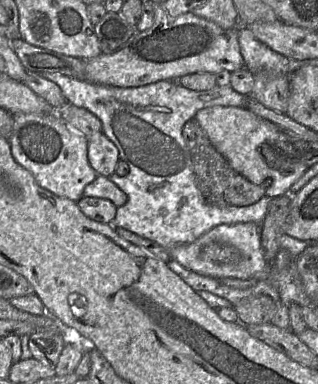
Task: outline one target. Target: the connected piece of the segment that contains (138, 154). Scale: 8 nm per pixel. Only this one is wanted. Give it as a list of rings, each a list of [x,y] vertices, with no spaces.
[[[57,73],[38,74],[54,82],[60,88],[66,102],[88,110],[101,121],[101,132],[117,147],[119,160],[127,163],[129,167],[129,173],[126,176],[120,177],[114,173],[109,177],[127,196],[127,202],[117,208],[112,221],[114,228],[126,229],[170,250],[179,245],[195,242],[218,225],[246,222],[261,224],[264,220],[272,199],[266,195],[258,202],[245,207],[218,208],[210,206],[204,201],[195,183],[191,152],[182,135],[184,125],[189,120],[193,120],[200,109],[213,106],[247,108],[248,95],[236,92],[230,85],[215,85],[210,90],[194,91],[181,86],[176,81],[162,80],[144,86],[120,88],[99,85]]]

